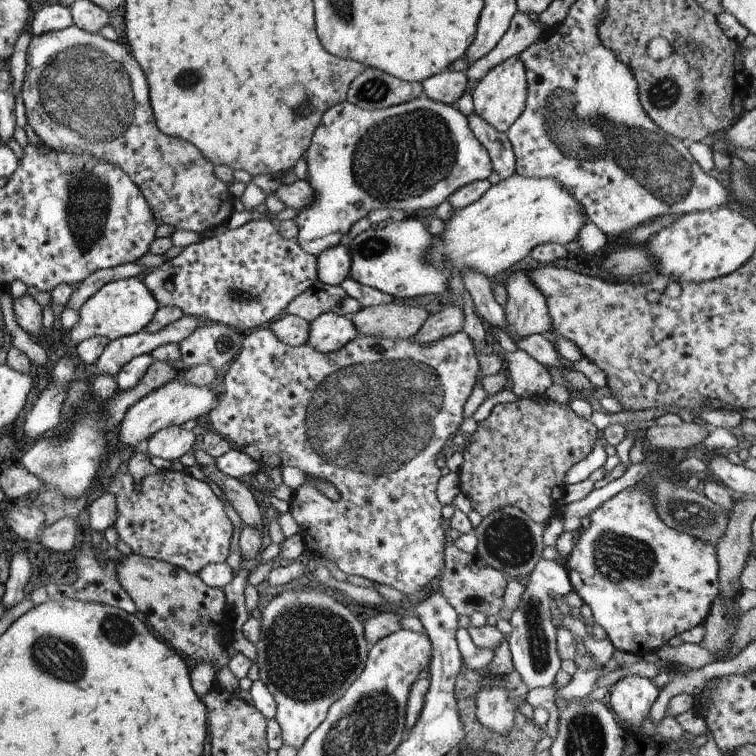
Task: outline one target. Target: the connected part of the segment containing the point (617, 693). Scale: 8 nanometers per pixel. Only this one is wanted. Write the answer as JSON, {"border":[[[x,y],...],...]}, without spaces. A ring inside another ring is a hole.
{"border":[[[629,674],[617,679],[609,692],[609,704],[617,718],[617,721],[621,721],[624,726],[624,730],[627,734],[638,734],[639,731],[636,728],[640,725],[640,722],[648,715],[651,704],[655,702],[659,694],[659,689],[653,685],[650,678],[641,677],[635,674]]]}

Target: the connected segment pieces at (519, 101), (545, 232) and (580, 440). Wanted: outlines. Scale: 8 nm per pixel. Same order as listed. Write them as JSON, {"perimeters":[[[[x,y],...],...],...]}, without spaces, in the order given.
{"perimeters":[[[[511,56],[508,60],[491,68],[473,86],[472,110],[485,121],[485,124],[489,124],[489,127],[497,132],[506,133],[524,110],[525,94],[527,94],[527,84],[525,84],[523,64],[519,56]]],[[[514,173],[508,178],[499,180],[475,202],[462,209],[454,209],[446,224],[443,223],[443,232],[432,236],[431,248],[423,258],[433,268],[441,270],[441,274],[447,276],[447,279],[451,279],[454,274],[455,278],[458,278],[463,274],[463,270],[479,272],[489,279],[495,274],[501,274],[503,270],[509,270],[515,262],[523,260],[534,246],[543,243],[557,243],[563,246],[575,240],[579,229],[588,222],[580,208],[573,194],[567,188],[563,188],[555,178],[525,178]]],[[[543,396],[518,398],[515,402],[498,403],[489,416],[477,422],[475,432],[463,450],[463,462],[456,472],[459,491],[469,498],[471,509],[487,516],[507,505],[516,506],[536,523],[547,523],[557,516],[565,504],[563,476],[573,464],[584,459],[594,447],[595,426],[583,416],[578,416],[566,405],[558,405]]]]}

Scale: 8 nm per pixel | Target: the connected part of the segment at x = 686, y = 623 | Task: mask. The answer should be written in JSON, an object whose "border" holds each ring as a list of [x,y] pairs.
{"border":[[[628,486],[608,498],[603,504],[600,504],[595,510],[588,514],[589,526],[587,528],[579,528],[578,536],[573,548],[570,550],[564,568],[567,571],[570,585],[572,589],[579,595],[579,598],[589,606],[593,614],[593,622],[597,623],[607,635],[615,649],[635,654],[635,656],[643,657],[645,654],[657,652],[663,645],[667,644],[669,638],[685,630],[703,624],[704,619],[710,612],[712,600],[718,596],[720,586],[718,583],[718,562],[716,559],[716,550],[710,545],[706,545],[699,540],[689,538],[685,533],[672,529],[663,525],[662,520],[656,512],[656,508],[643,500],[643,490],[641,488]]]}

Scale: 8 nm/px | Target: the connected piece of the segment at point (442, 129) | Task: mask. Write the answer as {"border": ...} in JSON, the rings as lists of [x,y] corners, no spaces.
{"border":[[[424,94],[406,103],[372,111],[366,111],[365,109],[348,103],[346,100],[328,108],[323,113],[319,124],[315,127],[304,157],[307,163],[308,174],[308,177],[304,180],[307,181],[314,190],[314,199],[308,207],[301,209],[298,216],[292,220],[295,222],[298,229],[296,237],[297,244],[303,248],[303,252],[307,252],[307,254],[311,254],[311,256],[315,257],[317,257],[317,254],[321,254],[323,250],[327,250],[327,248],[332,248],[343,242],[351,224],[357,222],[359,218],[366,217],[367,212],[370,210],[394,208],[402,210],[406,215],[412,215],[415,210],[435,208],[438,204],[447,200],[448,196],[458,188],[461,188],[467,183],[487,179],[492,173],[492,166],[491,162],[489,162],[489,156],[487,156],[487,150],[485,150],[485,147],[472,135],[468,127],[466,116],[464,116],[456,106],[435,102],[427,98]]]}

